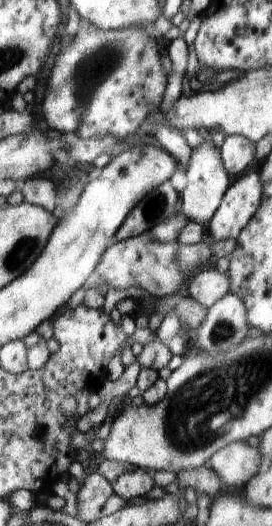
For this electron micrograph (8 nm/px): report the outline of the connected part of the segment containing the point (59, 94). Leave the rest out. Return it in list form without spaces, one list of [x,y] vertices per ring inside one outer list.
[[[93,25],[89,27],[80,27],[76,36],[72,39],[72,42],[69,42],[69,46],[67,46],[64,51],[61,51],[61,53],[57,56],[48,84],[46,85],[44,100],[42,101],[43,118],[46,128],[54,133],[59,133],[59,135],[64,136],[75,133],[81,139],[102,138],[106,135],[125,139],[127,135],[136,135],[140,133],[141,125],[145,123],[149,114],[161,111],[160,103],[163,102],[164,99],[165,85],[168,85],[167,75],[163,73],[163,65],[161,65],[161,56],[162,55],[159,55],[159,51],[157,51],[155,41],[149,37],[149,33],[145,31],[143,26],[129,26],[118,30],[105,30],[102,28],[96,28]]]

